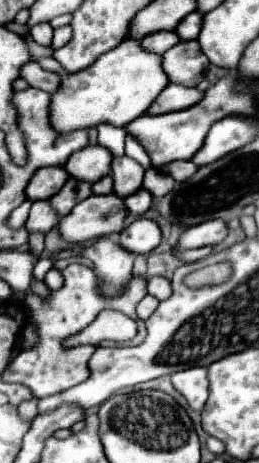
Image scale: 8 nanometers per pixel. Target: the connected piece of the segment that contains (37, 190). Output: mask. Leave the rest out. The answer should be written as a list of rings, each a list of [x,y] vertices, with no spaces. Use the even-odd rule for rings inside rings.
[[[57,166],[37,170],[37,174],[33,174],[33,178],[29,180],[29,184],[25,188],[27,200],[35,202],[35,200],[51,198],[53,194],[57,194],[57,190],[61,190],[61,186],[67,178],[69,178],[69,174],[65,174],[65,170],[57,168]]]

